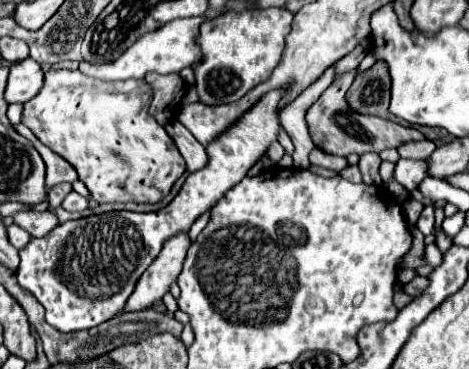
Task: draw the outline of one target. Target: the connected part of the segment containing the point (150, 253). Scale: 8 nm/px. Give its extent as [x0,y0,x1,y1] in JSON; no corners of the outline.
[17,91,283,333]

